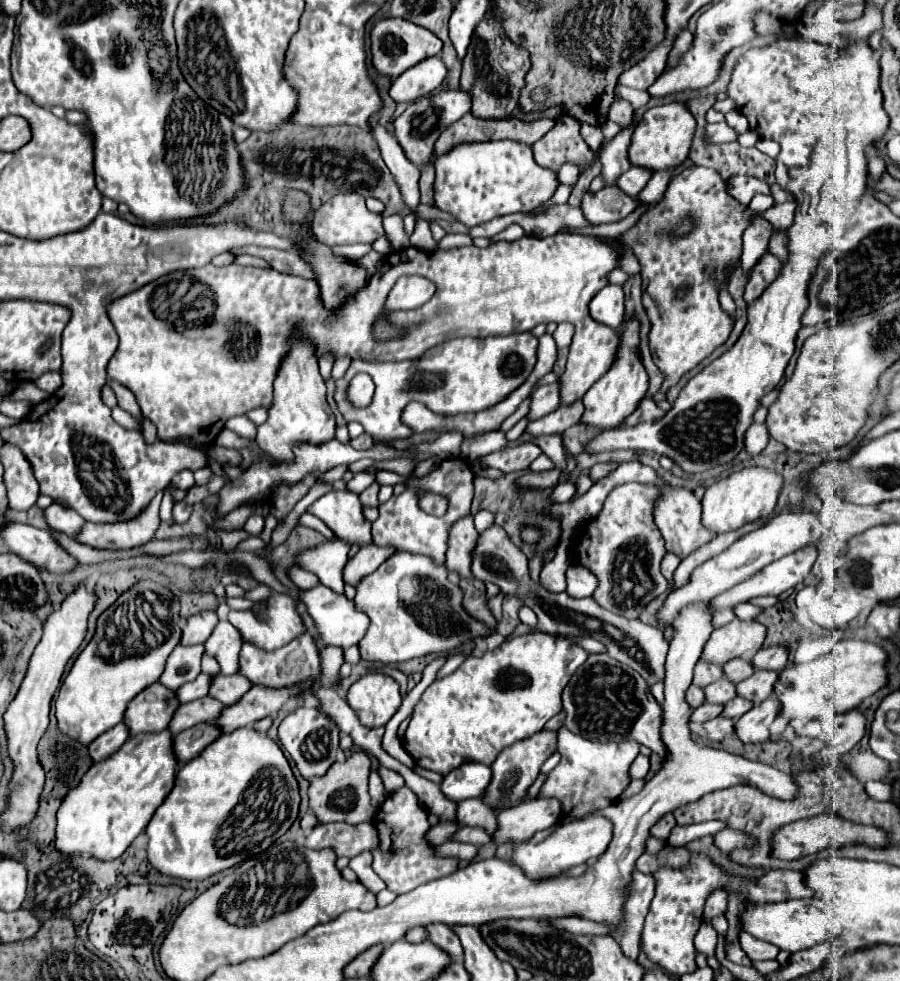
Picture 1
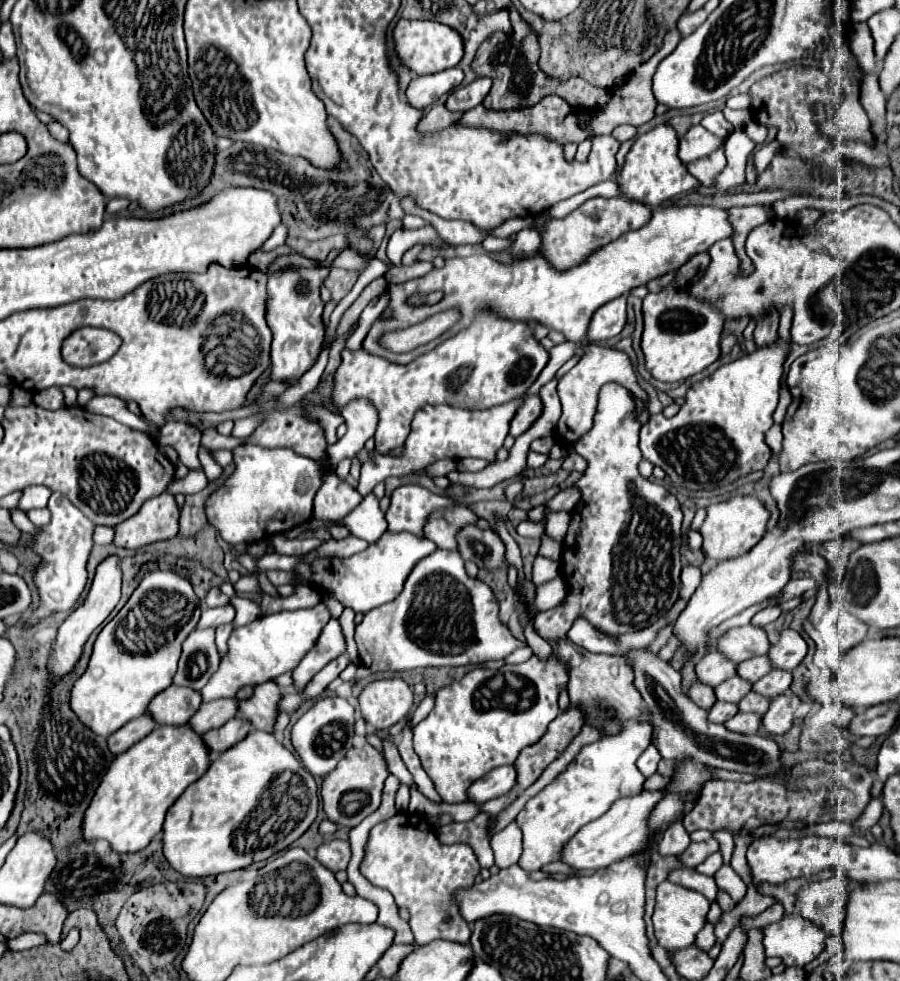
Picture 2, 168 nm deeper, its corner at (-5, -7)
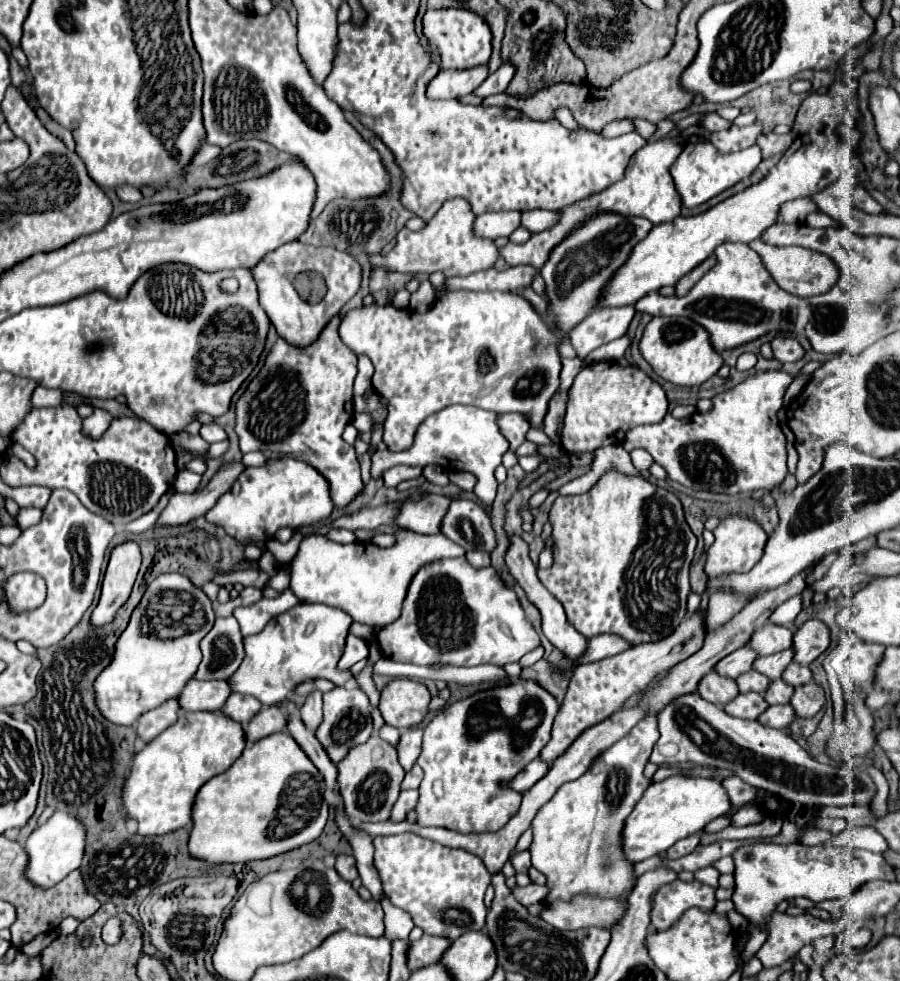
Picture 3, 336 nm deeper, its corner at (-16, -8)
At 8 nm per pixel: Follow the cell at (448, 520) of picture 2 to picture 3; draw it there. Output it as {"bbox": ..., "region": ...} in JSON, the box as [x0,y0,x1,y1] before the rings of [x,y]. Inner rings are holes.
{"bbox":[396,494,450,534],"region":[[[426,494],[418,500],[406,498],[396,514],[396,524],[418,534],[438,534],[440,522],[448,510],[450,498],[438,494]]]}

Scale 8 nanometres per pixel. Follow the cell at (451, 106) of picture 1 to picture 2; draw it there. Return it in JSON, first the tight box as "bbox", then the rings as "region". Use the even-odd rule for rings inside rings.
{"bbox":[445,77,491,113],"region":[[[487,77],[475,79],[471,85],[459,87],[453,93],[449,93],[449,97],[445,101],[445,107],[449,111],[461,111],[461,113],[465,113],[465,111],[481,105],[483,99],[487,97],[489,89],[491,89],[491,79],[487,79]]]}

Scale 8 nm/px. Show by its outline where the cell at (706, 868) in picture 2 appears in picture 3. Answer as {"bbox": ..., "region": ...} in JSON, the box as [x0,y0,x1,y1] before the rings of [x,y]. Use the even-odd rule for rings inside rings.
{"bbox":[694,866,720,888],"region":[[[712,866],[700,868],[700,870],[694,872],[694,876],[696,876],[696,880],[702,882],[702,884],[708,884],[708,886],[712,886],[712,888],[718,888],[718,876],[720,876],[720,872],[718,872],[716,868],[712,868]]]}

